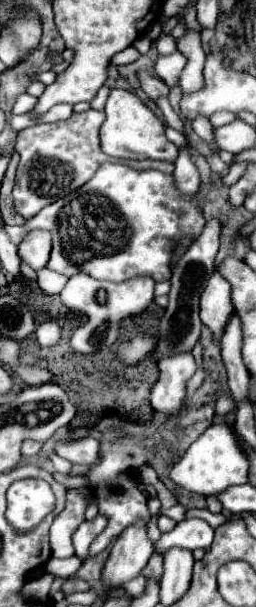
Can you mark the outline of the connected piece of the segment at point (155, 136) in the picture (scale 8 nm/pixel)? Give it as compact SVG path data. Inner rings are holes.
M110 90L106 102L106 120L100 128L100 144L108 156L114 158L152 158L152 160L168 160L174 162L178 156L178 148L164 136L164 124L160 118L132 92L128 90Z

